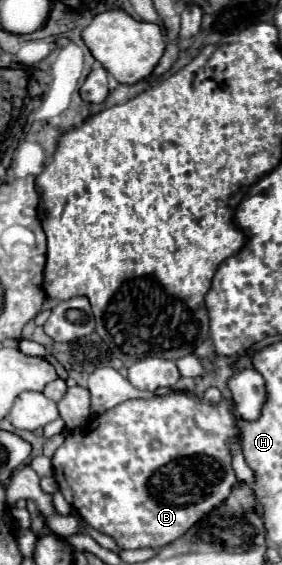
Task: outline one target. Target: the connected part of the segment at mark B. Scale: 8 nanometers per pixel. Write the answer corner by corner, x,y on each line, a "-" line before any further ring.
171,393
153,399
131,399
119,403
115,409
109,409
107,413
91,415
81,427
73,429
65,439
65,443
53,455
53,473
63,497
69,501
73,509
77,509
77,513
85,519
85,523
113,537
121,549
141,549
141,547
161,549
163,545
181,537
191,525
195,525
195,521
199,521
199,517
203,517
203,513
209,513
211,509
219,507
229,497
233,485
237,483
235,471
231,467
231,453
227,449
227,441
233,435
237,435
237,429
235,429
235,407
231,401
223,401
221,405
209,405
197,397
187,397
183,393

